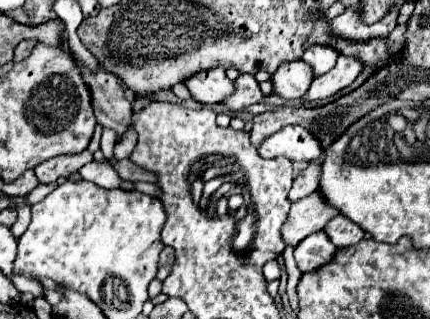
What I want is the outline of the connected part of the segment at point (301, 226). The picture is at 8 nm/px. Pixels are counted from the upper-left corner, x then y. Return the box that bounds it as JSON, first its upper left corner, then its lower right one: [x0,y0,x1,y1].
[282,191,338,247]

